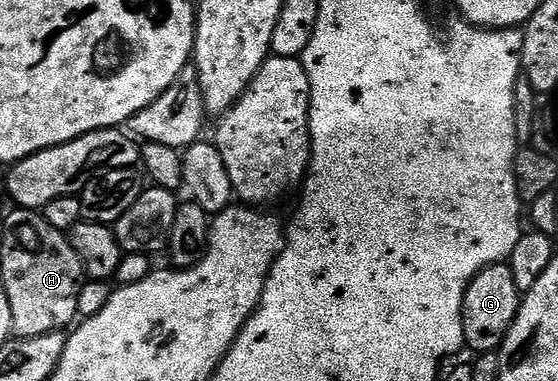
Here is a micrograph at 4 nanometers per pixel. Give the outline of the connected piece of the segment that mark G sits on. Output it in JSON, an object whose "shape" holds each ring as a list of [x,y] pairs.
{"shape":[[[509,262],[493,263],[480,273],[468,285],[462,298],[462,328],[466,338],[465,346],[471,347],[474,353],[483,351],[498,351],[504,337],[508,337],[508,329],[518,316],[522,304],[523,292],[516,289],[516,280],[512,277]]]}

